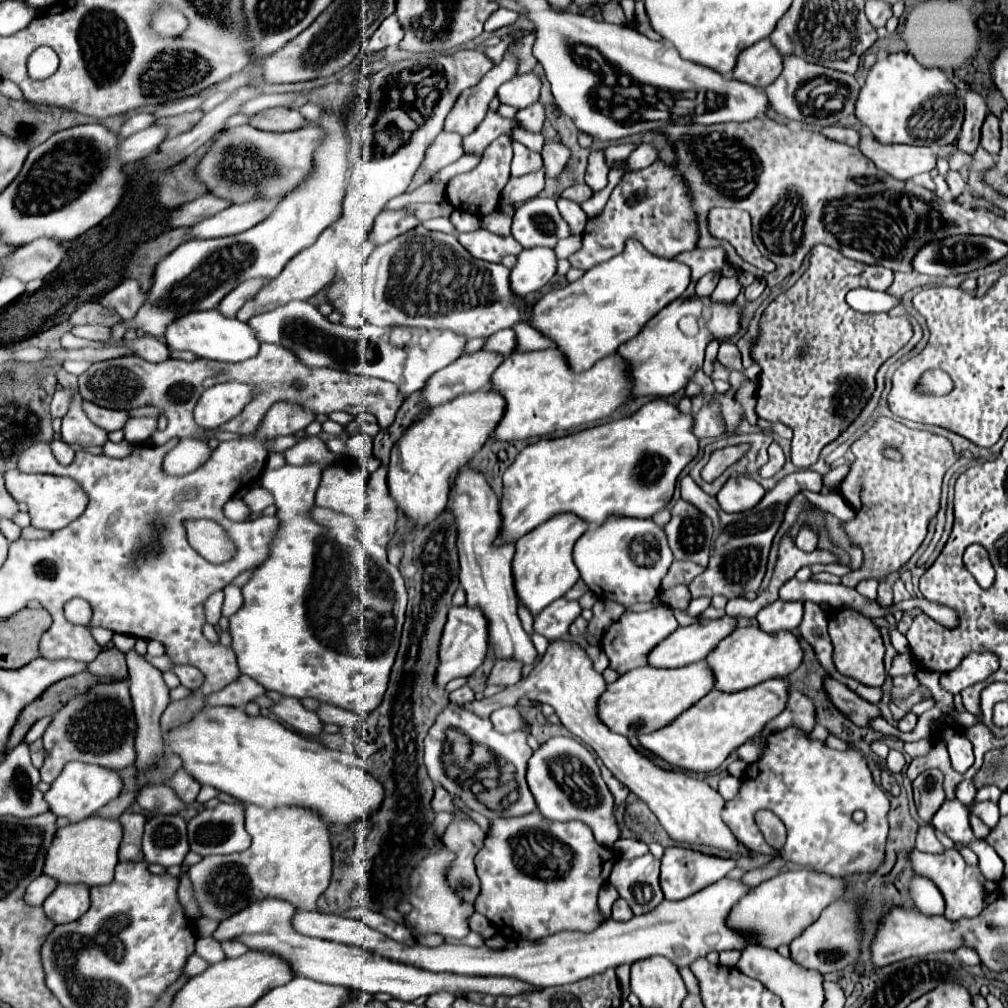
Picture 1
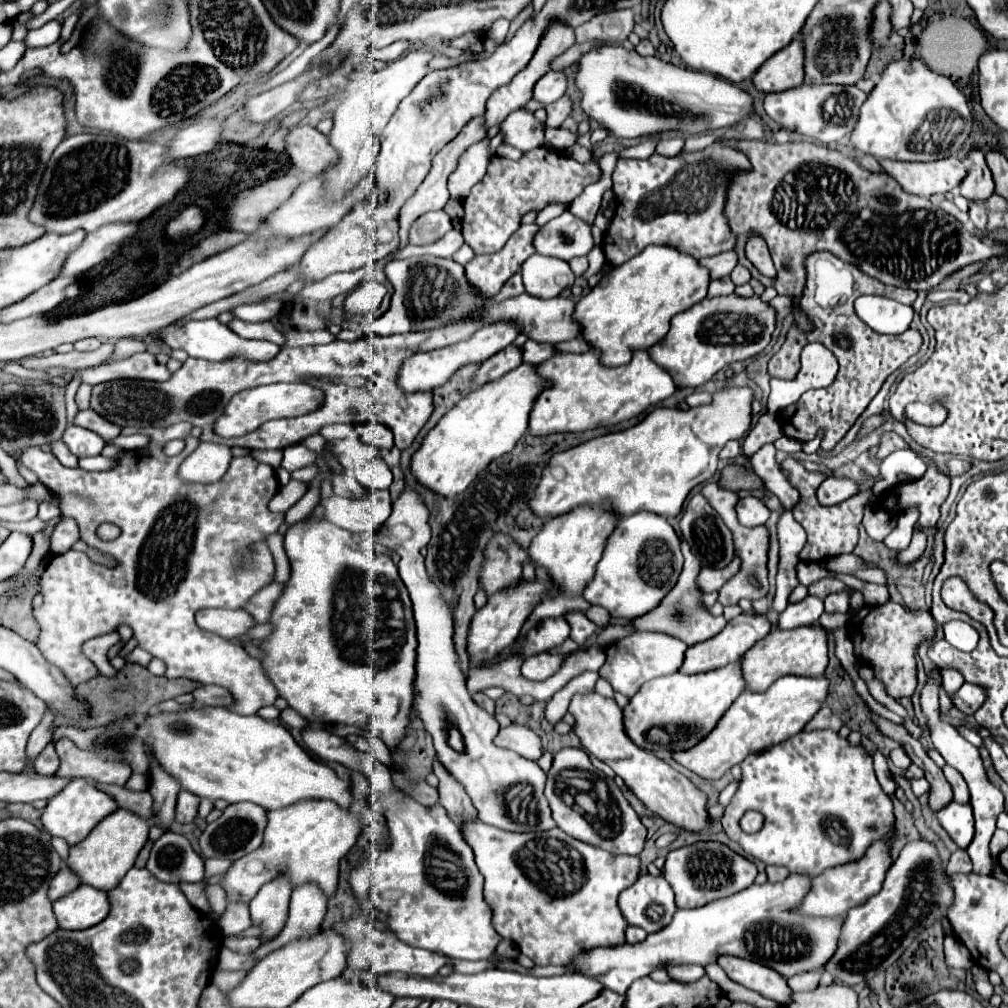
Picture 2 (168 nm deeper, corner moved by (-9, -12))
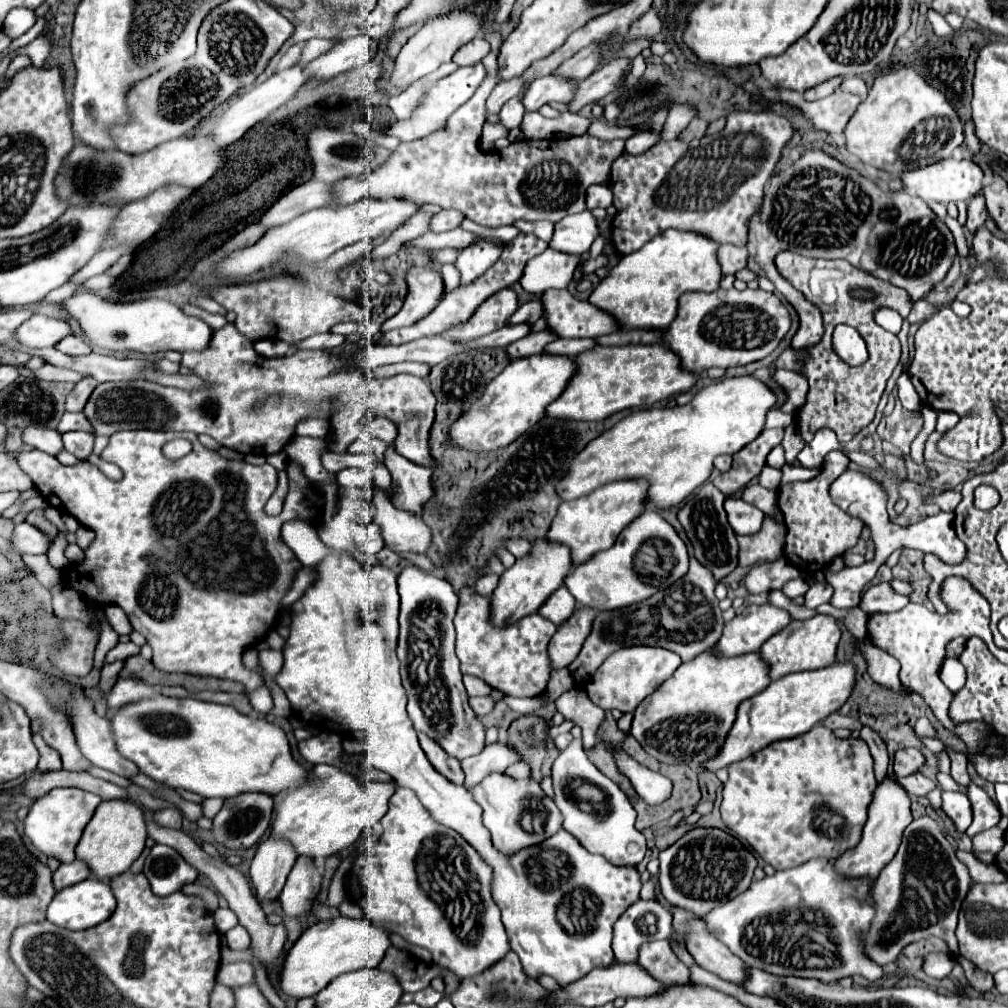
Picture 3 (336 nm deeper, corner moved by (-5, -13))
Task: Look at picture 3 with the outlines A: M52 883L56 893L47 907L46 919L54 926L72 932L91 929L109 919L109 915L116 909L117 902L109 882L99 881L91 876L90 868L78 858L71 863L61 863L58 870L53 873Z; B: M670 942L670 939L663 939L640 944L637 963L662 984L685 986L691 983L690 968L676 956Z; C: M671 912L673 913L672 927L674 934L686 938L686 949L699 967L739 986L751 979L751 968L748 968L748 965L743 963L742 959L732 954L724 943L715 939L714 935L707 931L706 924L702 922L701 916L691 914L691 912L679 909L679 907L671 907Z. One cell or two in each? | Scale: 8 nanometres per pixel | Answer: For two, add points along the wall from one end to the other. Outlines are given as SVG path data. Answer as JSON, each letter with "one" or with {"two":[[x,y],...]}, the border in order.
{"A":{"two":[[91,876],[87,876],[80,882],[64,887],[56,892]]},"B":"one","C":"one"}

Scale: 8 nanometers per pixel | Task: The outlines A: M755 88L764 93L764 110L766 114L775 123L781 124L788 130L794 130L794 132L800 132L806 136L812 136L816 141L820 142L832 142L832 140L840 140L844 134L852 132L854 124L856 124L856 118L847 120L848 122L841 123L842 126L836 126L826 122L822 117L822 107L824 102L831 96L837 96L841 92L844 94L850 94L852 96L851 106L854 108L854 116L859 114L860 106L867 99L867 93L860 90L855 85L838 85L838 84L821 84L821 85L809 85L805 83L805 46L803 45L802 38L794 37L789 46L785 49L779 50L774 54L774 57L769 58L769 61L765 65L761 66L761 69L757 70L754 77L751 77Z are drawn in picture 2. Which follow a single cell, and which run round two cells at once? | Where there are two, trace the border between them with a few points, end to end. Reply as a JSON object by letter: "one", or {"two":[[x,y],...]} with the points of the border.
{"A":{"two":[[804,83],[782,91],[764,94]]}}

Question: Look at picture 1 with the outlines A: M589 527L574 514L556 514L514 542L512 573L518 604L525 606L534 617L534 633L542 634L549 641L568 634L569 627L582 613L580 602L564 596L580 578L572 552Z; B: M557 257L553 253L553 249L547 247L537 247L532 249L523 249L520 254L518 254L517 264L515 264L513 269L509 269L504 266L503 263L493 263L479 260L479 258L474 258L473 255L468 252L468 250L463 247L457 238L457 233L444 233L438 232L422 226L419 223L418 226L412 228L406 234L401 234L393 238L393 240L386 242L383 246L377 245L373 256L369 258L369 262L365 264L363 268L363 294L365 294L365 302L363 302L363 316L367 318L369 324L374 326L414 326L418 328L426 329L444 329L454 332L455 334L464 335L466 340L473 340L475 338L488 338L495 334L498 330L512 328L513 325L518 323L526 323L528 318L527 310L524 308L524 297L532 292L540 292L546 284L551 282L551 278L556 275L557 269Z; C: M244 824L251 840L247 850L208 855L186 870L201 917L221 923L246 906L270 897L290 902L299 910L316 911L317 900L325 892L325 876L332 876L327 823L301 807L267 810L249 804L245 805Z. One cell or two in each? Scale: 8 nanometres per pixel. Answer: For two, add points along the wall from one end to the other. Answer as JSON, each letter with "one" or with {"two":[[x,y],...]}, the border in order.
{"A":{"two":[[563,597],[558,597],[550,602],[533,616]]},"B":{"two":[[510,269],[508,275],[509,289],[523,299]]},"C":"one"}

